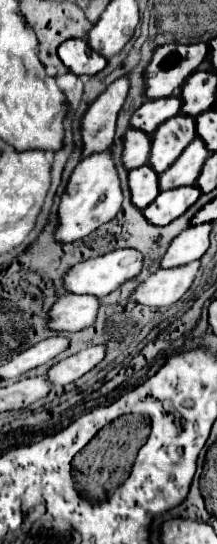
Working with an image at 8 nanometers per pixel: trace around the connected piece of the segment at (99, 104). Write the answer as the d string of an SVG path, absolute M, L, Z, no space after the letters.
M128 75L116 79L84 113L82 119L82 141L84 141L84 155L108 149L114 139L114 125L118 111L122 109L130 89Z

